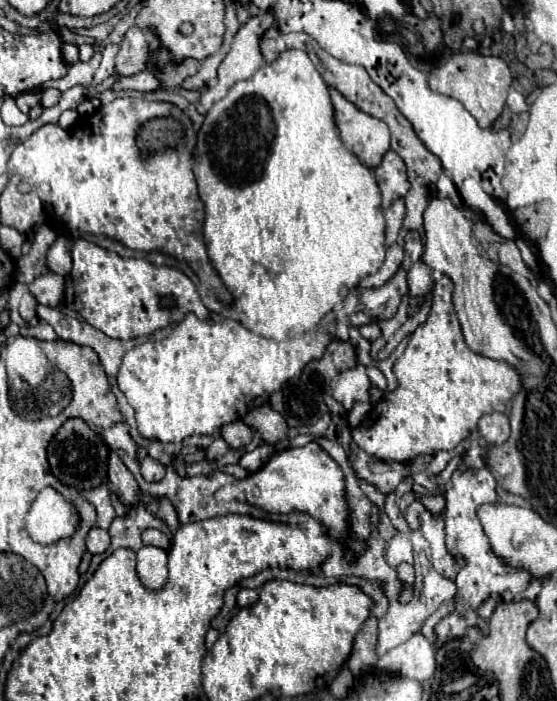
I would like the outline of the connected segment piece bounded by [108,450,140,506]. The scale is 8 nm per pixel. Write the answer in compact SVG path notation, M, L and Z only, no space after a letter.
M110 450L110 456L108 456L108 480L116 488L120 500L124 504L136 506L140 502L140 488L138 488L134 476L128 472L128 468L122 464L122 460L118 458L118 454L114 450Z

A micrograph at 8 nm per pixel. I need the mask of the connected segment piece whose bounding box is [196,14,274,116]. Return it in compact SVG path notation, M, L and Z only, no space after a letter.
M260 14L260 16L256 16L256 18L250 18L250 20L244 24L244 28L238 30L238 34L236 34L234 40L232 40L230 52L226 54L226 58L224 58L222 64L218 66L218 84L216 84L216 90L204 92L204 94L200 96L200 100L196 102L196 110L198 110L202 116L204 116L204 114L210 110L210 106L212 106L214 102L218 102L236 82L248 80L258 68L262 68L262 66L266 64L266 60L264 60L264 56L262 56L262 52L260 52L260 38L264 36L264 32L266 32L272 24L274 24L274 16L272 16L272 14Z

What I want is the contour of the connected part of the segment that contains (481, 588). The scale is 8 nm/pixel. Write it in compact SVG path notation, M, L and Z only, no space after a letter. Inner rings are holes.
M482 468L482 470L466 470L466 472L454 472L450 482L444 484L444 498L446 498L446 506L444 506L444 532L446 532L446 548L454 558L462 558L464 566L458 568L456 574L456 600L454 600L454 612L448 614L446 618L442 618L436 626L434 626L434 634L436 634L436 642L434 648L440 648L444 642L452 640L452 638L464 638L466 632L470 628L484 628L482 618L476 614L476 608L488 600L490 596L500 596L504 600L512 600L516 594L520 596L528 584L530 584L530 574L526 570L518 570L518 568L510 568L506 566L498 556L494 556L494 552L490 550L490 542L478 522L476 516L476 506L480 504L496 504L500 502L496 493L497 482L490 472L490 468Z

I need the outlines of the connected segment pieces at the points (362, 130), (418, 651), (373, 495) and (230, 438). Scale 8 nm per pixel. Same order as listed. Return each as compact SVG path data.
M330 88L330 98L334 104L336 126L342 142L358 156L362 164L376 168L382 156L390 150L388 126L382 120L360 112L334 88Z
M414 634L408 642L380 656L378 668L388 670L392 674L402 674L402 676L426 682L436 672L434 648L422 634Z
M360 484L362 486L362 490L364 490L364 494L374 502L374 504L378 504L378 508L384 508L384 494L382 492L378 492L374 486L370 486L370 484Z
M236 420L232 424L226 424L220 430L220 436L228 442L228 446L232 450L238 450L238 448L244 448L252 442L252 428L246 426L242 420Z

